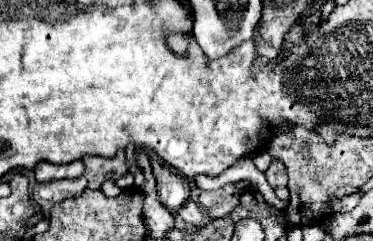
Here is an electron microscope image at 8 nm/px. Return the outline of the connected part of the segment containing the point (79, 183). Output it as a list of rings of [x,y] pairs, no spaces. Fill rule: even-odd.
[[[74,178],[74,180],[56,180],[56,182],[36,182],[34,184],[34,202],[42,208],[42,214],[46,216],[52,208],[52,204],[62,202],[66,198],[76,198],[76,194],[82,194],[86,188],[86,178]]]

